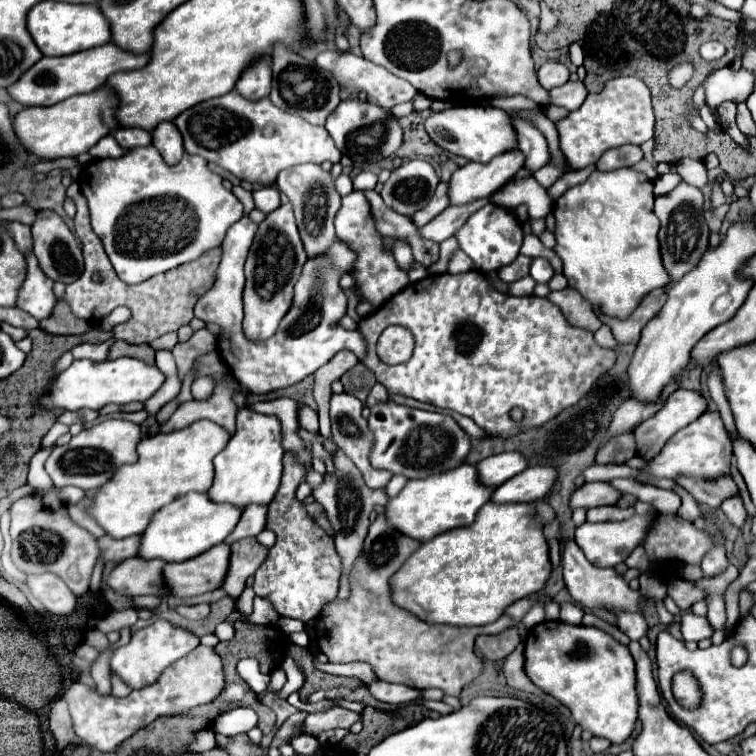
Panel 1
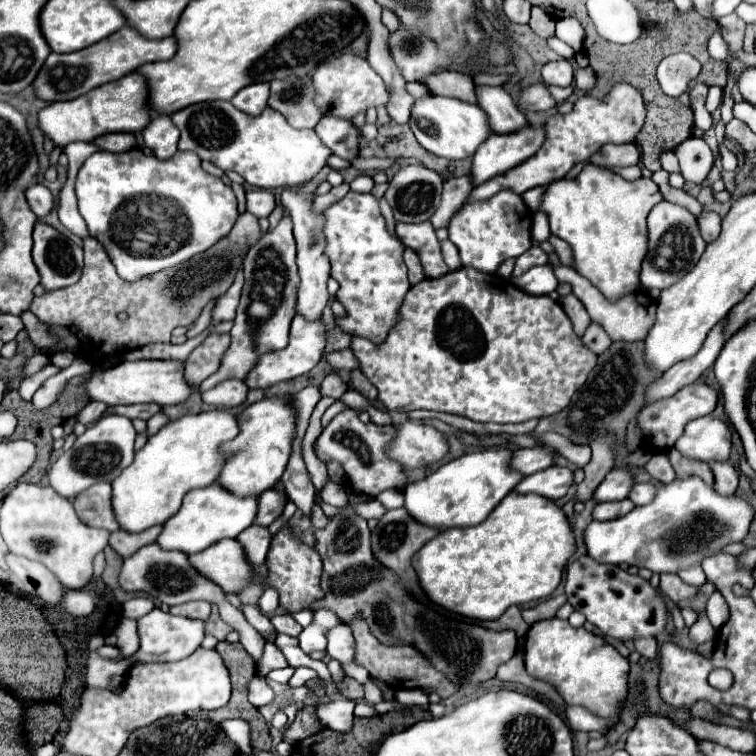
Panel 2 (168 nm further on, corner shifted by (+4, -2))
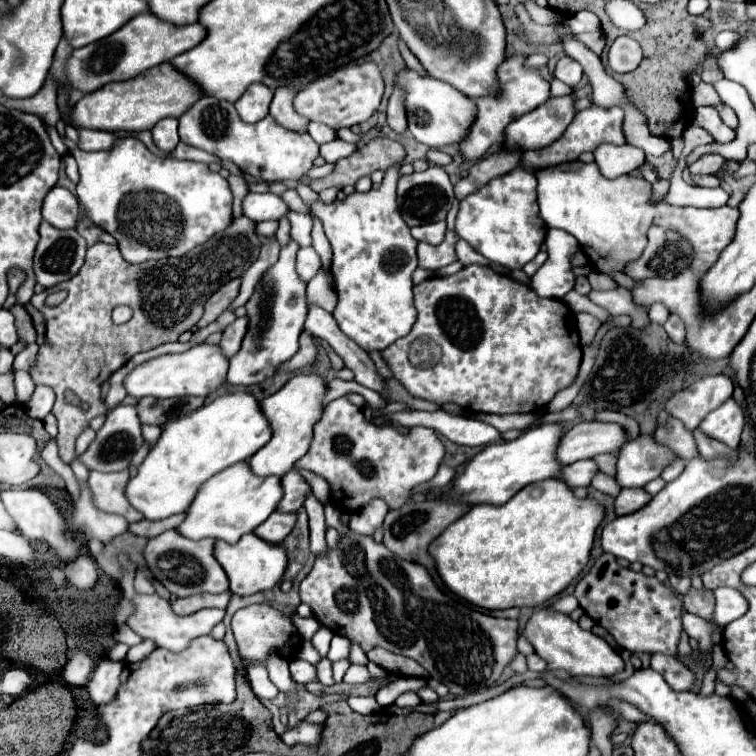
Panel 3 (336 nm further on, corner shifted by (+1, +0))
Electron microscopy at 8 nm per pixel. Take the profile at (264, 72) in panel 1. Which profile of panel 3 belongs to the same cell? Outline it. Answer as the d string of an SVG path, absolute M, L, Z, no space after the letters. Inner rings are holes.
M251 84L247 92L235 102L235 108L247 124L255 124L257 120L265 118L269 114L269 104L273 98L273 90L265 84Z

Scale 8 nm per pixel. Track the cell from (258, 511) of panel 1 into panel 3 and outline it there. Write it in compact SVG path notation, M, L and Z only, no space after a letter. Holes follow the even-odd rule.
M287 472L283 476L283 500L279 502L281 512L297 512L305 498L311 494L311 486L305 482L305 478L299 472Z

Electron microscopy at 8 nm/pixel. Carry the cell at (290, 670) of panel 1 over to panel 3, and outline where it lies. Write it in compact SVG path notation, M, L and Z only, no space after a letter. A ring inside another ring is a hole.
M323 658L317 664L317 676L319 676L321 684L325 684L325 686L333 684L333 670L331 670L331 660L329 658Z

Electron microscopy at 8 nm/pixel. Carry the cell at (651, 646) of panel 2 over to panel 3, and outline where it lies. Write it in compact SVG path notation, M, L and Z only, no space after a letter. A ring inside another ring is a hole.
M653 654L651 656L651 668L655 672L659 672L665 682L681 692L681 690L691 690L695 686L695 674L681 662L681 660L675 660L673 656L665 656L665 654Z

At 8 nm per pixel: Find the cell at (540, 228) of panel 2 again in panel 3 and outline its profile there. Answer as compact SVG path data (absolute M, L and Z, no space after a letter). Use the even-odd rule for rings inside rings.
M549 230L545 244L549 258L535 272L535 276L531 276L531 288L543 298L561 300L575 286L571 258L581 246L577 244L577 238L565 230Z

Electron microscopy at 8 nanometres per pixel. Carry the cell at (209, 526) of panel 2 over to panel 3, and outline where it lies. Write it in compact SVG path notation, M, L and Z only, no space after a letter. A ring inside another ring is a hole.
M247 460L237 462L201 486L197 498L187 510L185 524L181 524L177 530L191 540L215 538L233 544L243 534L253 532L265 518L269 518L269 514L273 514L273 510L277 508L281 496L283 496L283 488L279 476L259 478L251 472Z

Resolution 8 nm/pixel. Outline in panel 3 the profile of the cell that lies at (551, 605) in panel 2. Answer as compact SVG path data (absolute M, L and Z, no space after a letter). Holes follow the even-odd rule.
M565 596L565 598L561 598L561 600L557 600L557 602L553 604L553 608L559 610L559 612L563 612L563 614L571 614L577 606L579 606L579 604L575 602L575 596Z

